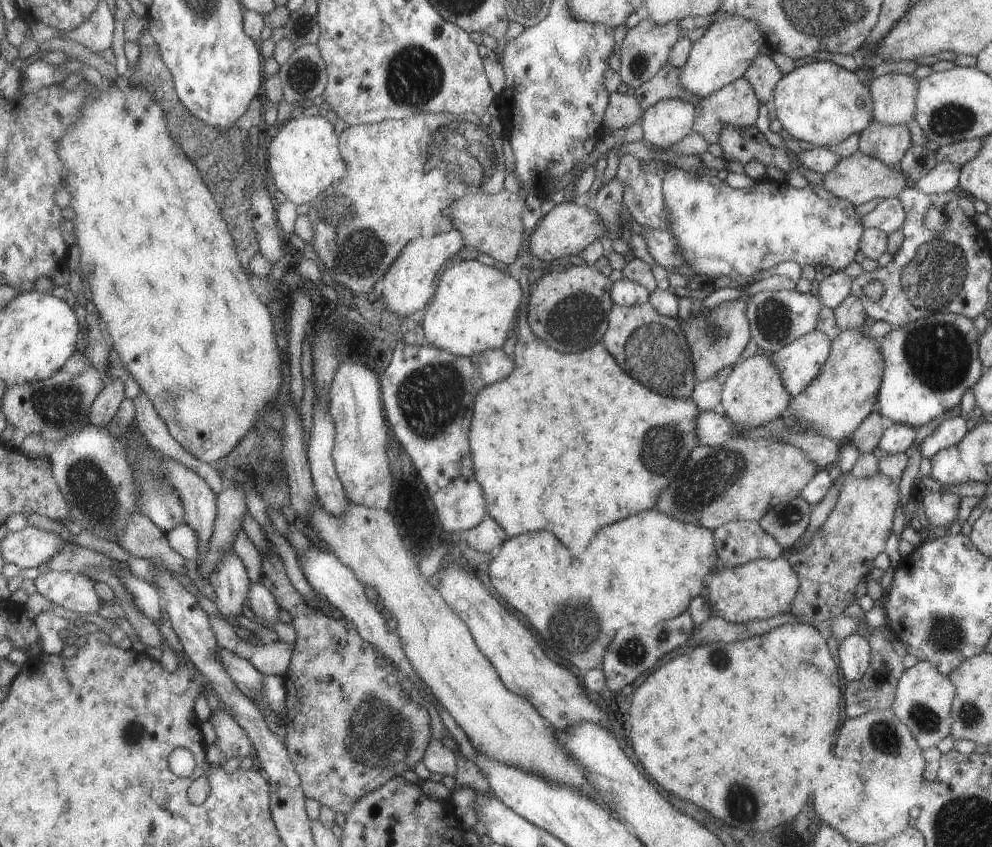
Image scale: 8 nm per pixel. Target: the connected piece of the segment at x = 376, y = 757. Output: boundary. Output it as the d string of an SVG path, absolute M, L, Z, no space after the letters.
M270 548L270 555L262 556L262 583L276 596L277 602L282 606L283 610L289 611L293 616L292 624L297 630L297 639L294 642L294 655L290 664L290 669L285 674L286 688L288 689L288 717L291 722L286 726L287 736L285 738L286 747L292 756L296 769L302 778L302 785L308 799L317 799L322 805L332 808L336 813L341 812L344 816L347 816L355 806L355 803L365 795L374 791L376 788L382 786L383 783L387 783L389 779L393 777L399 777L399 774L403 774L405 770L411 770L415 762L422 760L423 748L427 746L429 738L431 738L431 730L429 730L429 713L427 710L418 703L412 702L401 690L399 685L400 678L402 677L399 672L389 661L386 661L383 656L372 645L368 643L361 636L357 626L354 622L347 618L334 620L313 610L307 605L305 599L297 588L291 584L289 576L287 576L287 570L285 570L285 564L281 556L275 552L275 548Z

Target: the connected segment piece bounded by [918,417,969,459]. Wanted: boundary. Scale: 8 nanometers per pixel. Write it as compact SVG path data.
M945 417L918 446L922 457L930 459L938 450L957 444L969 427L963 417Z

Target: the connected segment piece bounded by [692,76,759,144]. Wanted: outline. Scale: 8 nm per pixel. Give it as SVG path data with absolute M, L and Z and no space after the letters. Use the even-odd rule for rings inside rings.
M745 77L733 80L723 88L711 92L695 104L695 126L692 131L703 136L707 144L717 143L719 131L723 125L734 127L746 127L753 125L757 118L757 108L759 108L759 98L756 91L749 84Z

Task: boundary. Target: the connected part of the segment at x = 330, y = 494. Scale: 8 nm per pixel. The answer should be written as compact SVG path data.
M315 394L313 400L313 418L311 438L308 444L308 457L311 463L314 485L318 492L320 504L330 513L341 517L348 509L348 496L343 481L339 478L333 456L336 441L336 424L330 412L332 403L330 400L323 401L317 394Z

